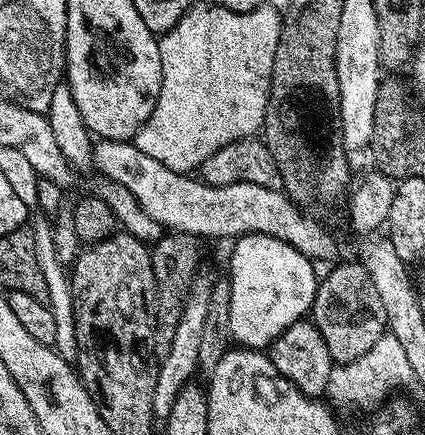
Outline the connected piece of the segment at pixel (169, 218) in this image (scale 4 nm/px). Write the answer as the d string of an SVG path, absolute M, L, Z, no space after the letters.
M99 139L93 145L92 153L93 167L98 167L107 176L107 181L126 187L135 196L135 202L151 218L158 220L163 229L171 232L187 232L199 238L207 238L206 236L237 238L255 232L272 238L280 238L280 242L288 242L288 246L300 250L300 254L304 254L315 262L335 259L333 258L334 240L330 237L329 230L320 221L313 220L310 217L313 215L309 211L299 208L285 191L268 186L256 186L252 182L232 182L228 186L212 186L193 175L168 170L164 162L156 162L156 158L148 158L148 154L144 154L144 150L137 148L130 140Z

